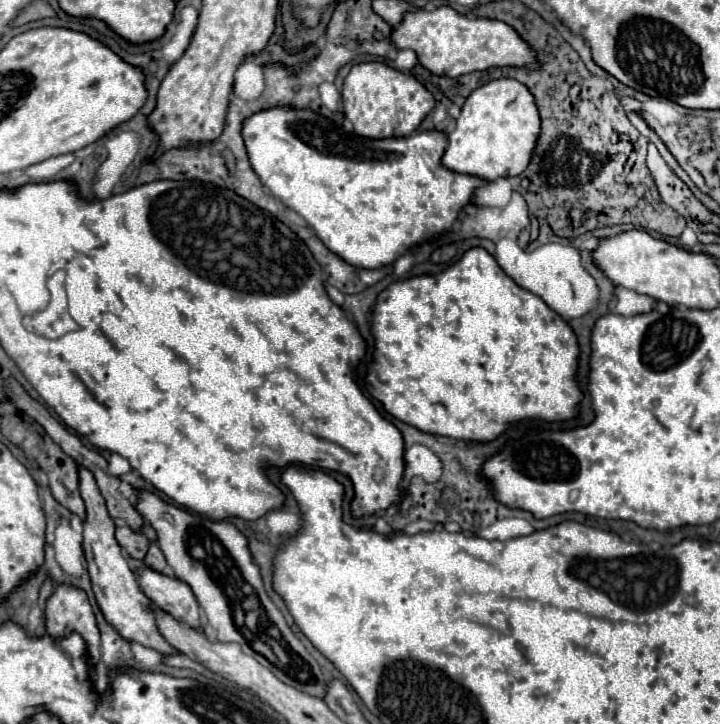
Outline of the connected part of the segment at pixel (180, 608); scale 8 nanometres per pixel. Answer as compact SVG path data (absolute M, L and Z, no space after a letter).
M142 567L138 577L140 577L142 591L156 607L164 609L178 621L182 621L198 631L202 629L200 605L188 583L184 583L176 577L166 577L148 567Z

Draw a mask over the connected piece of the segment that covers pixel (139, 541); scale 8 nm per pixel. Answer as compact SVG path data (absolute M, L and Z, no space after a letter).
M126 525L116 527L116 541L124 549L124 553L132 559L144 559L146 551L148 551L148 537L134 533Z

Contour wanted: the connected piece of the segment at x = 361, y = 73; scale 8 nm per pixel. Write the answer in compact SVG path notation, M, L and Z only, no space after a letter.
M366 61L350 69L342 89L344 115L352 121L354 131L370 139L404 137L418 129L422 119L434 109L432 93L412 75L404 75L386 63Z

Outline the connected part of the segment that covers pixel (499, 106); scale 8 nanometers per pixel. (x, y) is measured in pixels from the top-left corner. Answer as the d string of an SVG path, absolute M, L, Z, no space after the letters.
M496 79L474 89L462 105L456 127L448 133L442 165L484 181L520 175L532 157L540 133L540 115L532 93L516 79Z

